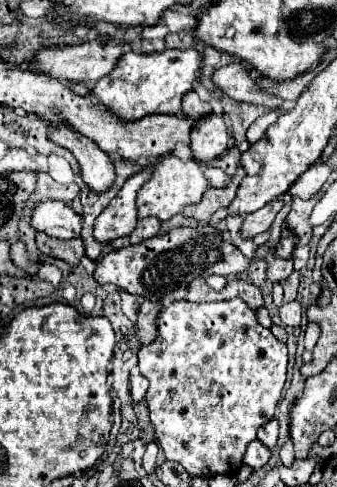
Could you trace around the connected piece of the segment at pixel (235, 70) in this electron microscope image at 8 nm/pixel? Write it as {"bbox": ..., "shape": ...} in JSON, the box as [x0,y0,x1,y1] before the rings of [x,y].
{"bbox":[211,64,279,108],"shape":[[[227,64],[221,66],[211,76],[217,90],[221,90],[225,96],[237,100],[237,102],[253,102],[267,108],[277,108],[279,100],[275,96],[259,92],[255,82],[249,78],[245,64]]]}

